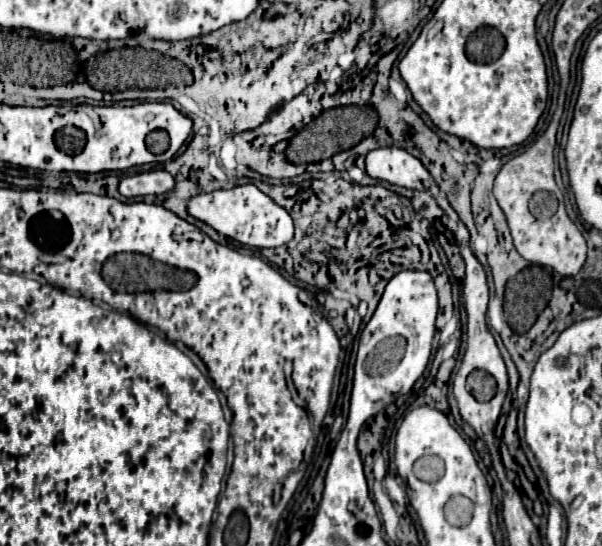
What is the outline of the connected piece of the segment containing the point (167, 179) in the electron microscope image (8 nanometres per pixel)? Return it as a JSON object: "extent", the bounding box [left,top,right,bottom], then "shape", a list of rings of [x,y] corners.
{"extent":[119,170,175,198],"shape":[[[153,170],[153,172],[143,172],[135,176],[127,176],[119,180],[119,194],[125,198],[135,198],[135,196],[159,196],[167,194],[175,188],[175,180],[169,172],[165,170]]]}

